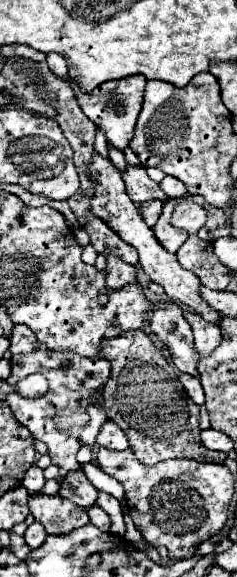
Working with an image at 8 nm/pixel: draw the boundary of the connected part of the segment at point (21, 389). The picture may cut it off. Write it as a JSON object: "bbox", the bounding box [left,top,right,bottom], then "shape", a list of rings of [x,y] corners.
{"bbox":[17,373,49,397],"shape":[[[39,373],[35,375],[29,375],[25,379],[21,379],[17,383],[17,393],[19,395],[33,395],[33,397],[41,397],[49,391],[49,385],[47,385],[47,379]]]}

